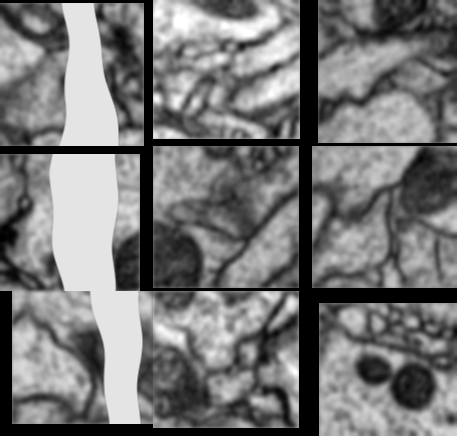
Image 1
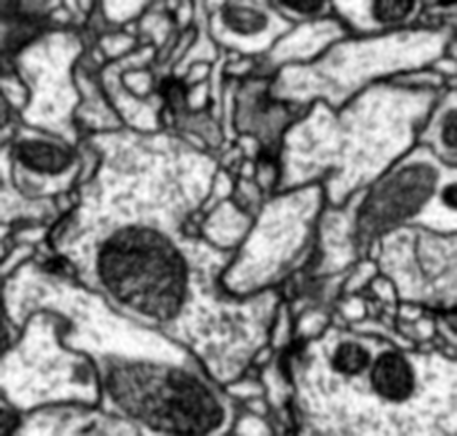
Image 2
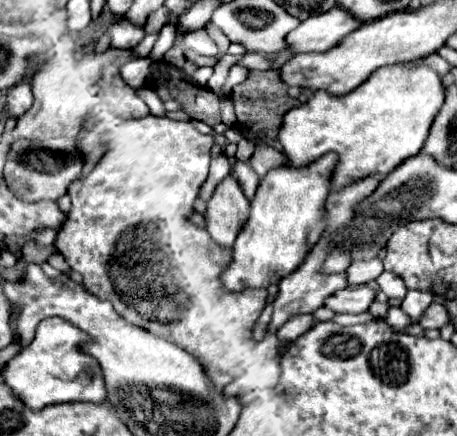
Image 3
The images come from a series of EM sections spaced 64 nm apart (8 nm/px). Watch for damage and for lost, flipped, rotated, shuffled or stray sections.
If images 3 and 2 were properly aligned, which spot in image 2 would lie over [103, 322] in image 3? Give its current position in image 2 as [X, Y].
[96, 313]

